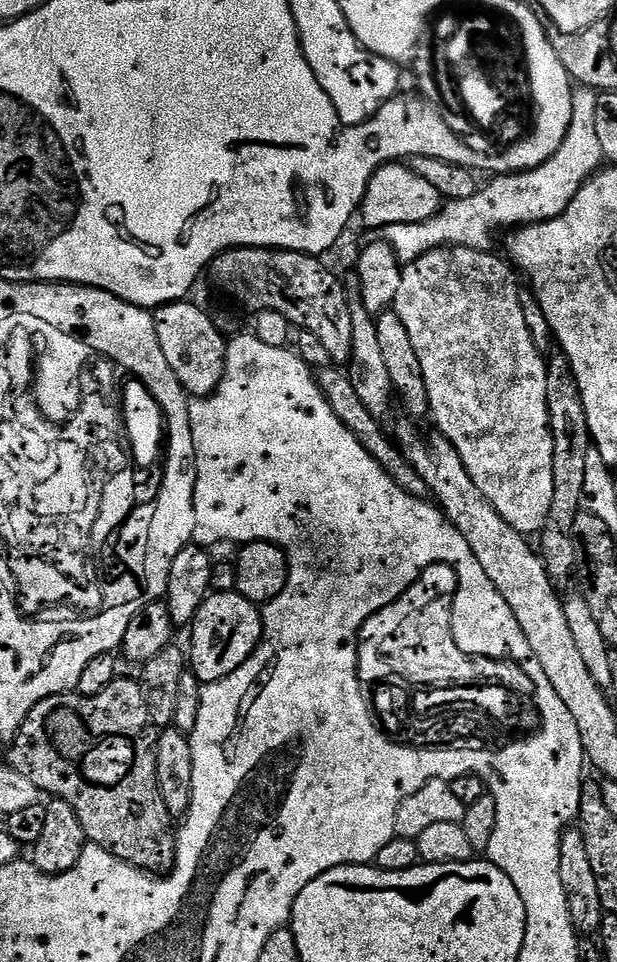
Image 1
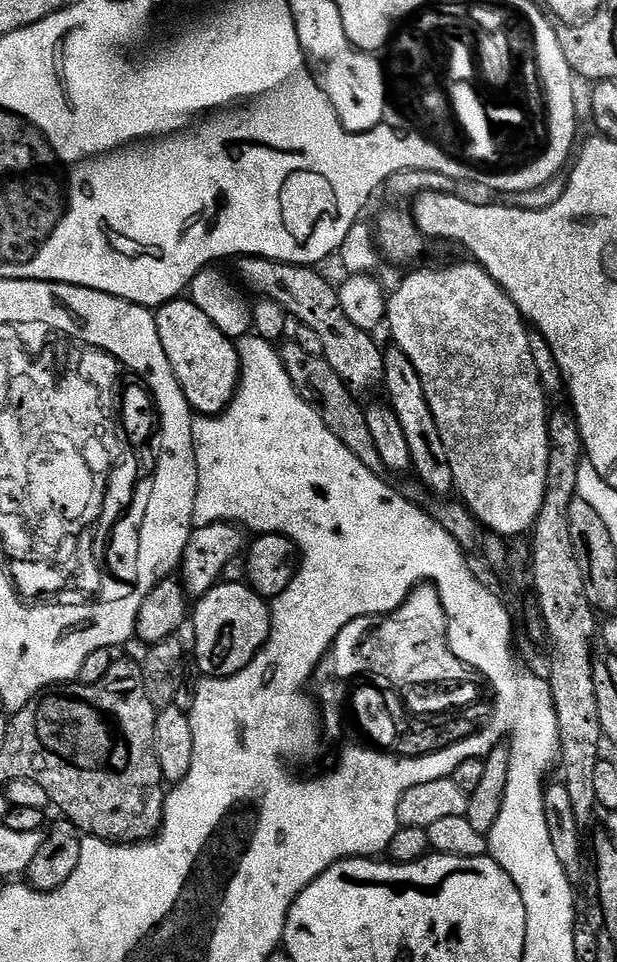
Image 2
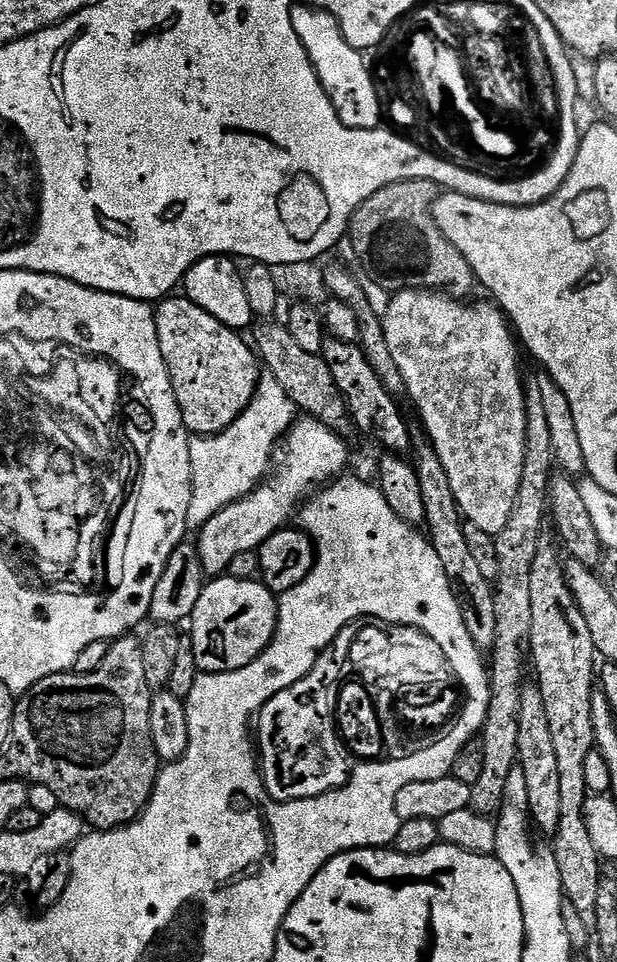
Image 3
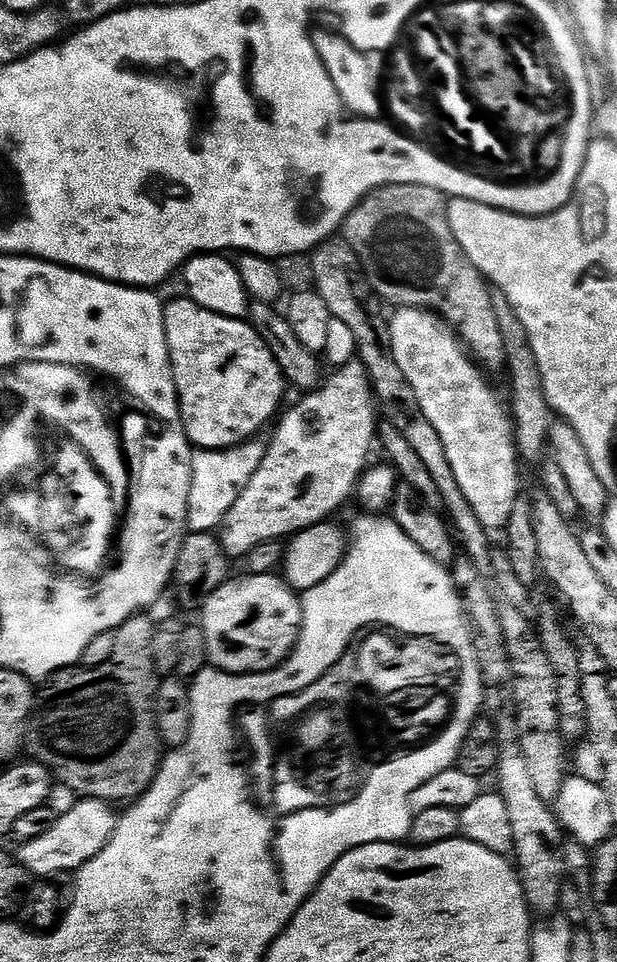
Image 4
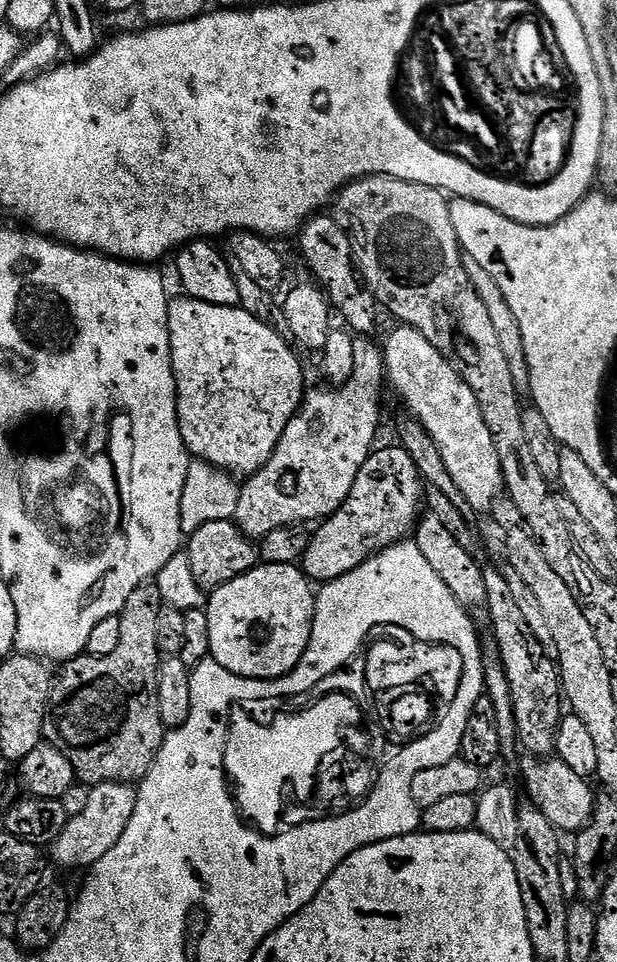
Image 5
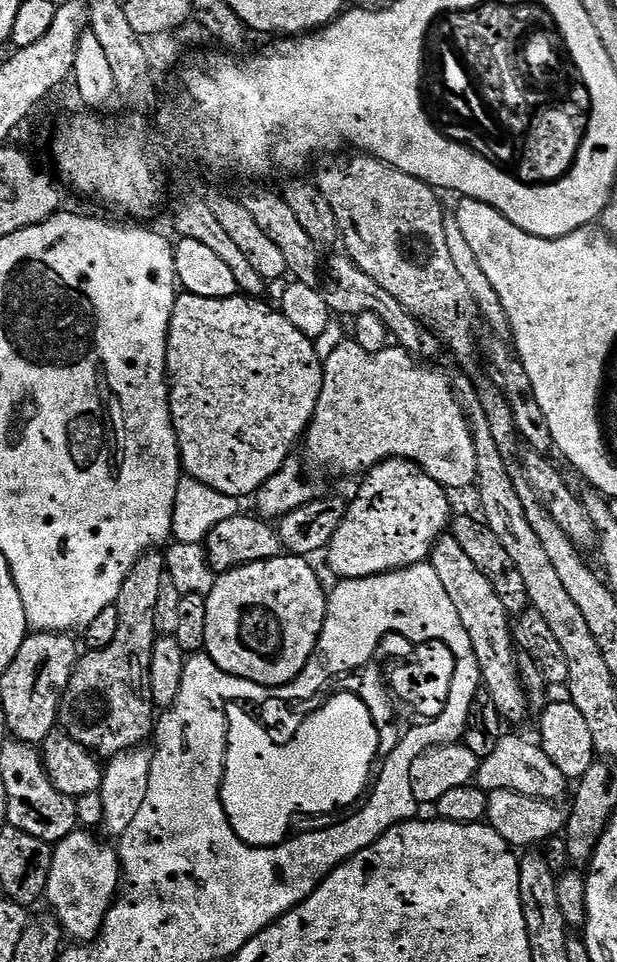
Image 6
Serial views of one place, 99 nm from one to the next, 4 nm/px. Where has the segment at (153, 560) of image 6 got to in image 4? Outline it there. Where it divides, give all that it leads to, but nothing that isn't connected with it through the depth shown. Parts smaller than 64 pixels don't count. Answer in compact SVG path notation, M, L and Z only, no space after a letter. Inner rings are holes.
M148 615L130 616L126 623L115 629L114 654L107 662L93 668L61 668L48 677L41 687L45 688L41 692L39 689L35 697L26 737L27 747L32 747L36 755L33 757L46 765L59 783L70 786L77 797L106 800L113 806L120 806L139 800L154 782L162 759L162 741L156 725L158 669L152 653L155 633L156 625Z

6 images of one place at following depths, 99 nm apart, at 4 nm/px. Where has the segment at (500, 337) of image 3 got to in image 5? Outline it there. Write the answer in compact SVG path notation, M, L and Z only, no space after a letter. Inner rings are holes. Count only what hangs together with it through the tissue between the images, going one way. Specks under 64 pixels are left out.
M408 325L396 328L384 342L385 373L389 385L393 385L401 398L416 411L413 413L440 447L442 462L446 462L454 484L462 490L472 509L478 514L491 513L496 501L506 492L504 470L477 396L420 331Z

